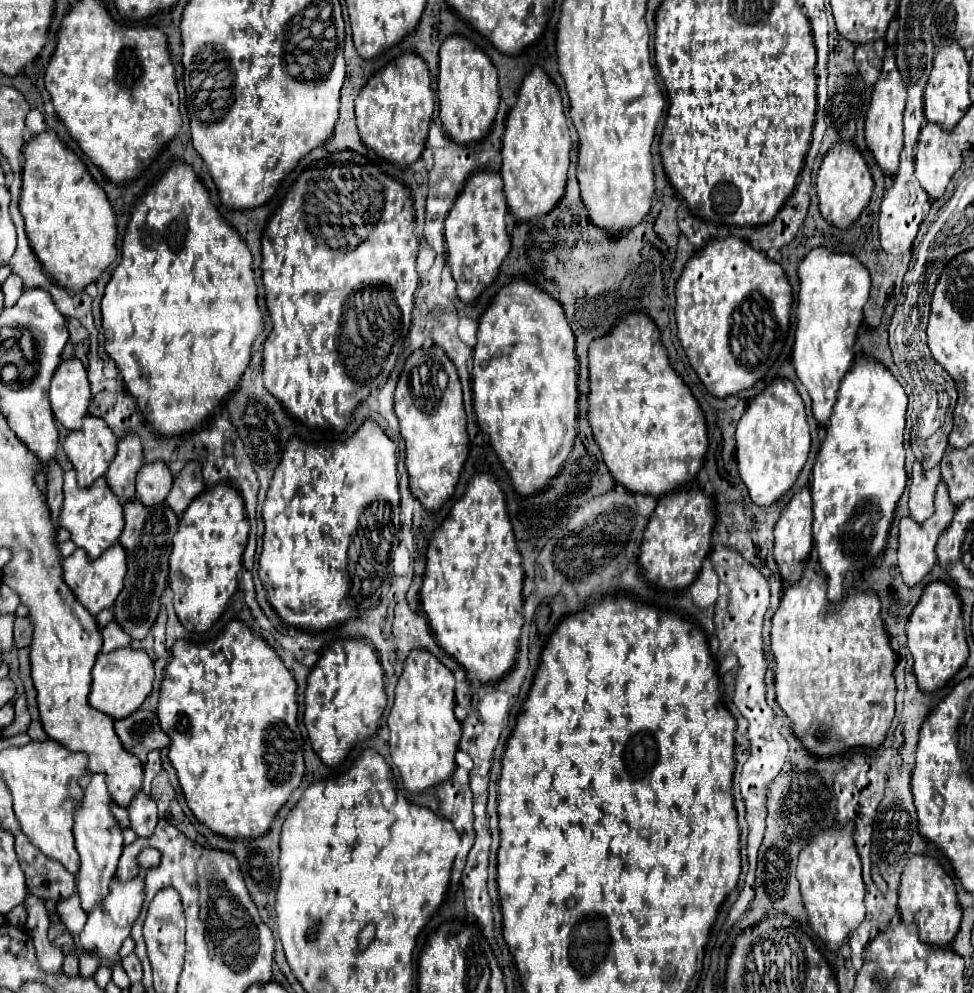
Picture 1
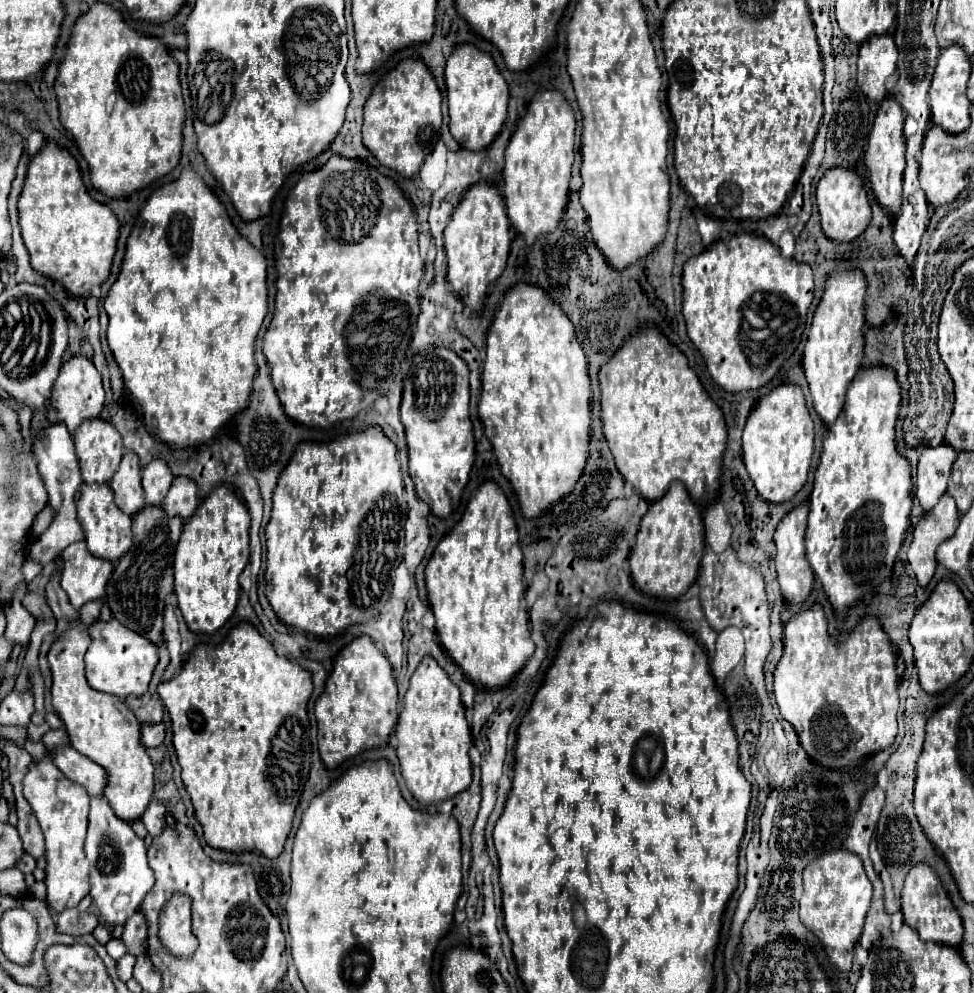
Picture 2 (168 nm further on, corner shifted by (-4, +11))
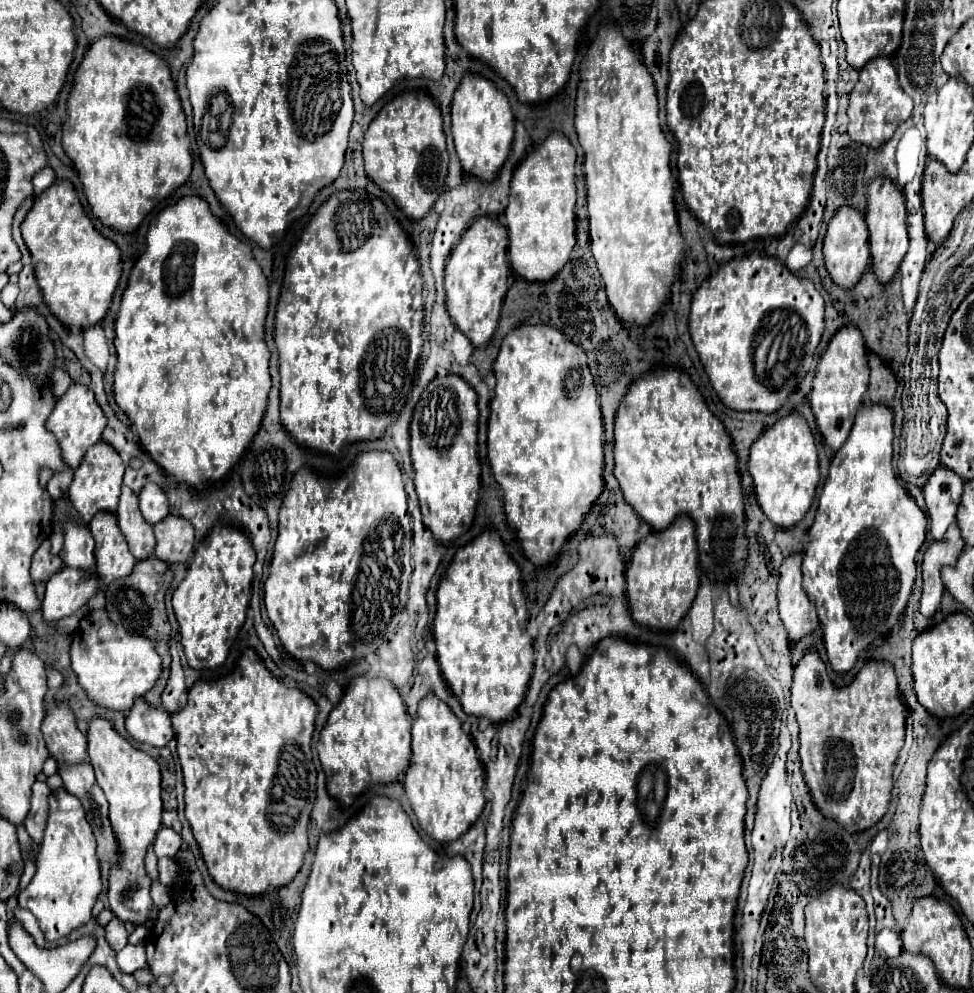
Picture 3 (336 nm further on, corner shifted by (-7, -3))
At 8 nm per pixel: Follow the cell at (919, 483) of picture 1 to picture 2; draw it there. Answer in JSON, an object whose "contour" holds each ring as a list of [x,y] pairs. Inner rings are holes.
{"contour":[[[950,445],[924,447],[920,449],[918,475],[916,475],[916,497],[922,509],[928,513],[934,509],[938,499],[946,493],[948,475],[956,461],[956,451]]]}

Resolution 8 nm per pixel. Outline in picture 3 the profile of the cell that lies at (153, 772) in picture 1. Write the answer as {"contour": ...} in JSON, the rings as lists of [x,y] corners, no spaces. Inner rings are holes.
{"contour":[[[137,699],[133,705],[131,713],[125,719],[125,727],[135,741],[153,747],[165,747],[175,735],[171,727],[171,715],[163,709],[149,707],[143,699]]]}

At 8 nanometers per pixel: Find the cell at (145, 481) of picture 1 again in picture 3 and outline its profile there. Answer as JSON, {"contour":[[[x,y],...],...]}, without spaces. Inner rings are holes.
{"contour":[[[147,483],[139,493],[139,507],[143,517],[155,525],[169,515],[169,501],[165,491],[157,483]]]}

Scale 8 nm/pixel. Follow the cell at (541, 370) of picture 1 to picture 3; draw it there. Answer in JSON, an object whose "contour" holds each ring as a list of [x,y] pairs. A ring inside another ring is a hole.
{"contour":[[[537,323],[537,325],[519,325],[515,327],[501,343],[501,349],[499,349],[499,355],[495,359],[495,379],[497,379],[497,385],[495,385],[495,397],[491,401],[491,407],[489,407],[489,423],[487,423],[487,449],[489,449],[489,463],[491,463],[491,469],[495,473],[495,479],[497,483],[501,485],[503,489],[503,497],[505,497],[505,513],[507,513],[507,521],[509,525],[513,525],[517,529],[517,535],[521,539],[521,547],[523,547],[523,553],[535,563],[535,565],[547,565],[551,563],[563,543],[567,541],[567,537],[571,533],[575,533],[579,529],[579,523],[581,519],[585,517],[585,513],[589,511],[589,507],[593,505],[593,501],[599,497],[601,493],[601,487],[603,487],[603,421],[600,404],[598,401],[598,393],[595,393],[595,385],[593,385],[593,379],[589,375],[589,369],[587,369],[587,359],[585,359],[585,353],[581,351],[581,347],[573,345],[559,329],[551,327],[551,325],[543,325],[543,323]],[[573,373],[579,373],[581,375],[581,381],[577,387],[573,389],[567,389],[565,387],[565,379]]]}

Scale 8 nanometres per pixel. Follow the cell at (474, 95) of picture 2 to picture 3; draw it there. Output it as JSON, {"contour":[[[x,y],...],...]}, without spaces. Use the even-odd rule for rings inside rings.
{"contour":[[[469,73],[461,79],[453,95],[451,119],[453,119],[451,131],[455,139],[455,151],[461,159],[463,171],[483,181],[493,179],[493,175],[497,175],[497,171],[501,169],[501,163],[505,163],[513,141],[515,117],[509,107],[507,95],[501,89],[497,89],[493,81]]]}

